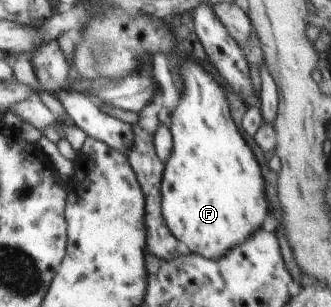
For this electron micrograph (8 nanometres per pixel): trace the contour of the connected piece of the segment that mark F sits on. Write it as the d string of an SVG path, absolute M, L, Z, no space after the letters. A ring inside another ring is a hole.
M185 58L179 64L179 74L183 78L183 94L177 108L169 114L173 148L171 156L164 163L161 212L172 235L183 242L191 253L207 260L219 260L231 248L247 242L251 234L259 230L259 226L266 227L273 223L270 206L265 202L267 194L261 166L231 117L226 90L195 61L193 58ZM265 216L269 218L269 224L263 224Z

